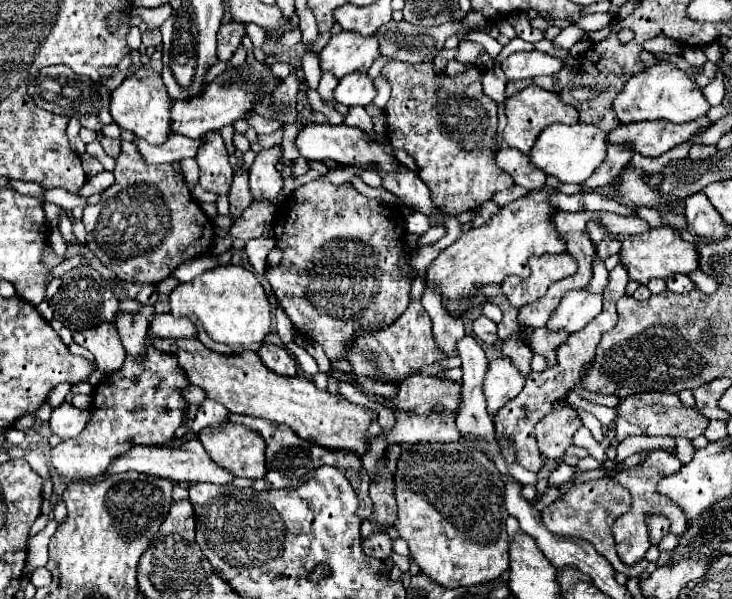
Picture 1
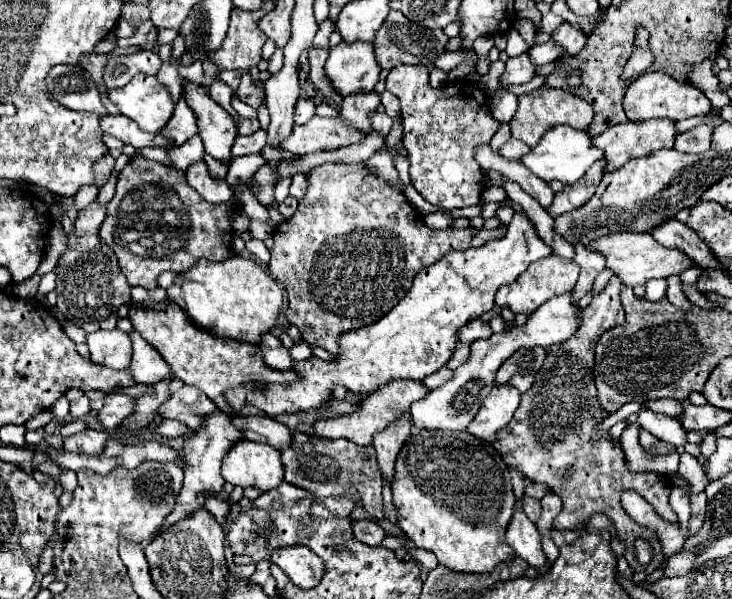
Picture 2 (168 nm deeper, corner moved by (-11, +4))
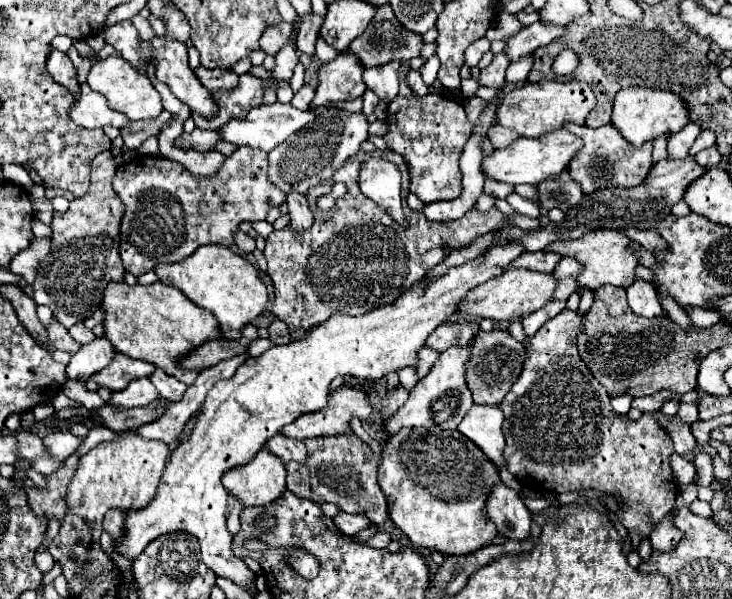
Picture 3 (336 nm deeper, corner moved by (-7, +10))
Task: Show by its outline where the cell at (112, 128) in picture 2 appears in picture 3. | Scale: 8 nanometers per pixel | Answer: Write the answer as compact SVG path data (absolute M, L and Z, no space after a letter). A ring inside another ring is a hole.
M81 84L81 98L71 106L71 118L75 124L83 128L103 128L103 126L115 126L115 128L127 128L131 120L123 116L123 112L115 112L109 108L107 100L99 92L93 92L89 84Z

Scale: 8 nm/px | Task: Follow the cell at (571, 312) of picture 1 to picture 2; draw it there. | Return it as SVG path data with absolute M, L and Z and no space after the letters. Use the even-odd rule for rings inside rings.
M561 294L559 298L551 298L535 312L531 312L523 326L513 326L499 334L491 334L489 338L471 342L469 360L461 364L457 370L453 370L451 380L447 380L443 386L431 390L427 396L411 404L413 426L425 430L435 430L435 428L453 430L453 432L465 430L471 418L475 418L475 414L479 412L479 406L483 404L485 396L491 392L495 372L499 370L499 366L519 348L535 348L535 346L547 348L567 340L575 332L575 320L579 310L581 308L571 304L571 294Z

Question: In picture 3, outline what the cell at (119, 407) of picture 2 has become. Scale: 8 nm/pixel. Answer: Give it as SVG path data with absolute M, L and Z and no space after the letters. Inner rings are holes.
M149 378L133 380L123 392L111 394L111 400L107 404L117 408L135 408L135 406L147 406L157 398L157 388L151 384Z

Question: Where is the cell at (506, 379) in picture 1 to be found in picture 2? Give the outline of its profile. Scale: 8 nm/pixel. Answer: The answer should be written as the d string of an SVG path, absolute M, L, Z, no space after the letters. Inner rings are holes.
M493 386L481 410L467 426L467 432L493 444L497 440L499 430L505 428L513 418L519 406L519 398L521 394L517 390L511 390L511 386L499 386L499 388Z

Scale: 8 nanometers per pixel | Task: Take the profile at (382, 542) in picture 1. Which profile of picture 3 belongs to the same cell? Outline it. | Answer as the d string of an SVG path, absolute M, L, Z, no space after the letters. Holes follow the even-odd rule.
M339 512L333 520L335 520L337 528L339 528L343 534L347 534L347 536L353 536L353 534L357 534L359 530L371 526L371 522L367 520L367 516L363 516L363 514L345 514L345 512Z

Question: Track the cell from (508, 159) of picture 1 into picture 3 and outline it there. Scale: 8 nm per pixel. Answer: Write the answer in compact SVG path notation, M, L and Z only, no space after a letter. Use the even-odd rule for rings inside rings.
M497 124L497 126L493 126L491 130L489 130L489 140L491 140L491 144L493 144L493 148L507 148L509 144L513 144L515 140L519 138L519 134L515 132L515 130L509 130L509 128L503 128L501 124Z

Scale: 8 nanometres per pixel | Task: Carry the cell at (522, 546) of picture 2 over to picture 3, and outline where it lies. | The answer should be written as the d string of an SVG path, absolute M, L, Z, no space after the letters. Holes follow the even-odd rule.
M499 484L487 500L487 514L495 522L499 534L509 540L525 540L531 534L531 512L523 504L521 496Z

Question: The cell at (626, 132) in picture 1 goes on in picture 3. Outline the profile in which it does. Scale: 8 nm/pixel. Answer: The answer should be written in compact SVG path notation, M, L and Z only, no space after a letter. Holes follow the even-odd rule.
M565 124L565 128L569 132L573 132L575 136L583 138L583 142L585 142L585 146L569 162L569 174L573 180L577 180L581 184L585 194L595 192L597 188L605 188L607 184L613 184L613 186L641 184L653 164L653 158L651 158L653 142L647 142L647 144L635 148L633 144L627 144L627 140L623 140L623 134L619 134L619 130L613 124L607 124L601 128Z

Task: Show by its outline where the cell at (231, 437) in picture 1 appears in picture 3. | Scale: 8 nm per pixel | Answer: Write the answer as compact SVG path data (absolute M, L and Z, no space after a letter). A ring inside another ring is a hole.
M265 448L251 464L225 472L221 482L245 506L265 506L285 492L285 464Z

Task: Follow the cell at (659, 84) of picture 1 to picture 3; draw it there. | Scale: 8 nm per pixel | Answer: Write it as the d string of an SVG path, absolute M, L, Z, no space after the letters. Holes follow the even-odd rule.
M629 86L629 88L619 90L619 94L615 96L611 124L615 124L619 128L619 132L631 144L639 146L647 140L655 140L663 132L669 132L669 134L679 132L681 128L685 128L691 122L689 114L691 112L687 112L687 106L683 104L683 100L679 100L679 96L675 96L675 92L657 90L657 88Z

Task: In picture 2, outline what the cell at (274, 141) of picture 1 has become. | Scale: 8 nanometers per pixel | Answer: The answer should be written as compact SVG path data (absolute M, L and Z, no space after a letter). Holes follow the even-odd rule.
M257 130L251 136L237 136L233 150L231 150L231 156L237 158L243 154L257 154L265 144L267 144L267 132L265 130Z

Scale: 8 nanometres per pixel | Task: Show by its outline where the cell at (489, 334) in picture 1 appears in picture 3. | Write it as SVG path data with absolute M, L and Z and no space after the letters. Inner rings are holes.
M477 322L441 324L427 338L427 346L437 350L437 352L443 352L443 350L447 350L449 346L455 346L455 344L467 344L471 340L471 336L475 336L477 332L479 332L479 324Z

